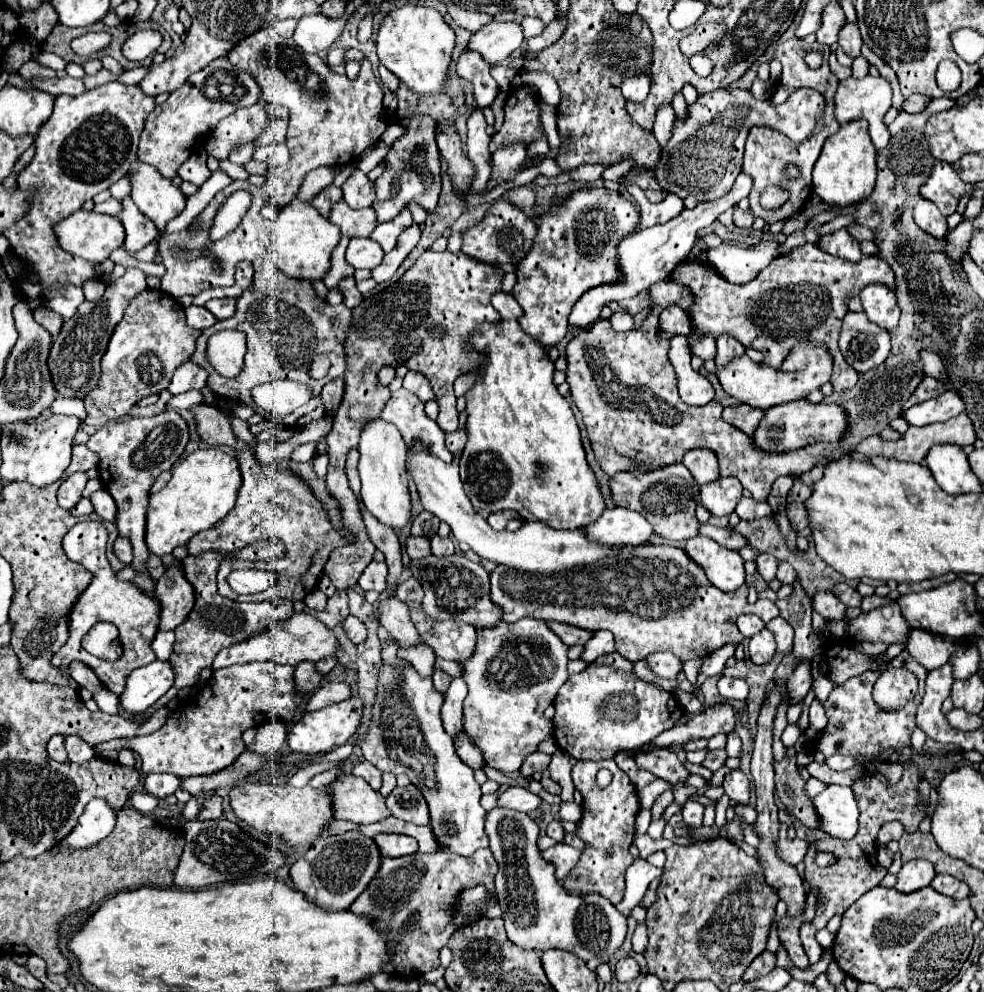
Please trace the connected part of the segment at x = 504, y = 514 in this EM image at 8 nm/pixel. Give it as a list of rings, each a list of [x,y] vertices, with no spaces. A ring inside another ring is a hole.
[[[497,511],[497,513],[491,513],[487,521],[493,529],[501,531],[501,529],[505,529],[505,523],[511,521],[511,519],[521,519],[521,517],[519,517],[517,511]]]

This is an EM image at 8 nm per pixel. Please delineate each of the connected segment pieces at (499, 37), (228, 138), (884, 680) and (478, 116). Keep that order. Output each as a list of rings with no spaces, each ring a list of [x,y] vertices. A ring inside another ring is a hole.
[[[491,21],[483,25],[467,43],[483,55],[489,65],[499,65],[511,57],[515,49],[525,41],[523,27],[517,21]]]
[[[261,103],[239,109],[231,113],[227,119],[223,119],[219,123],[219,129],[213,131],[213,135],[205,145],[207,155],[215,157],[217,161],[223,161],[229,157],[233,149],[257,139],[267,127],[269,127],[269,113]]]
[[[887,669],[873,689],[873,699],[882,709],[893,711],[911,701],[917,693],[917,677],[907,669]]]
[[[475,111],[469,121],[467,121],[467,129],[469,129],[469,139],[467,139],[467,151],[469,151],[469,159],[475,167],[475,179],[471,183],[473,191],[481,191],[487,183],[487,177],[491,175],[491,151],[489,151],[489,141],[491,137],[487,135],[487,123],[483,119],[481,111]]]

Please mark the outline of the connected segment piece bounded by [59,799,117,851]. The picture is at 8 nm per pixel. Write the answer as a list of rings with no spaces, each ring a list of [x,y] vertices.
[[[93,799],[79,817],[79,825],[75,827],[75,831],[67,839],[63,839],[59,847],[67,847],[69,851],[93,847],[113,831],[115,819],[115,811],[111,811],[103,803],[103,799]]]

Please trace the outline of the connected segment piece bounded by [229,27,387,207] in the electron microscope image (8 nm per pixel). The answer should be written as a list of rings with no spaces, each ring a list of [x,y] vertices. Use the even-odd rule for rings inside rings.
[[[265,27],[243,39],[243,43],[231,51],[229,61],[257,81],[263,103],[283,105],[291,113],[287,135],[291,161],[283,167],[267,169],[265,173],[263,191],[269,205],[287,205],[301,189],[309,171],[351,163],[371,147],[387,127],[387,115],[381,103],[383,91],[375,81],[369,59],[365,57],[361,61],[359,75],[349,79],[347,75],[331,71],[319,55],[303,51],[293,39],[285,39]]]

